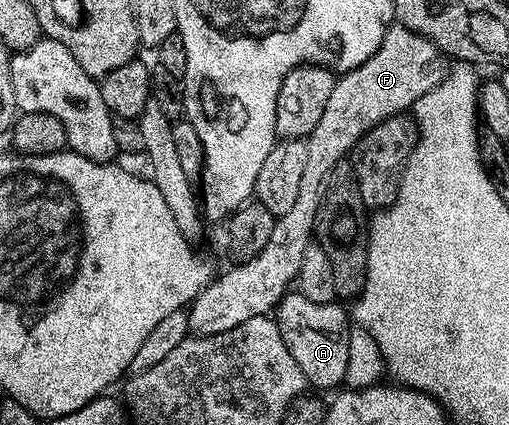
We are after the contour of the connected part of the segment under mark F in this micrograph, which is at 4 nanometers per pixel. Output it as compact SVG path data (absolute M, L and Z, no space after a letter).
M399 24L389 26L387 32L382 36L382 44L378 44L378 52L370 56L358 68L345 70L339 75L334 84L334 92L330 92L330 100L326 100L326 108L322 111L322 116L318 119L318 125L314 127L314 132L310 132L306 139L306 165L302 172L302 180L298 180L298 196L294 199L294 204L285 214L279 215L274 224L274 232L270 232L270 240L253 258L241 261L241 266L232 266L225 274L217 273L209 282L206 289L201 290L198 297L187 307L188 328L193 335L205 338L218 332L230 332L230 328L238 328L238 324L246 324L246 320L262 318L273 313L272 309L280 302L280 297L287 292L295 283L298 276L298 268L302 265L302 256L306 253L306 248L314 241L314 231L316 229L316 215L320 212L320 206L324 202L324 192L326 183L329 181L328 173L347 159L352 153L352 149L358 144L358 140L370 128L374 128L382 120L395 118L411 111L419 98L426 96L435 86L444 79L446 73L445 55L441 53L439 47L434 45L429 39L423 38L418 32L411 31Z

